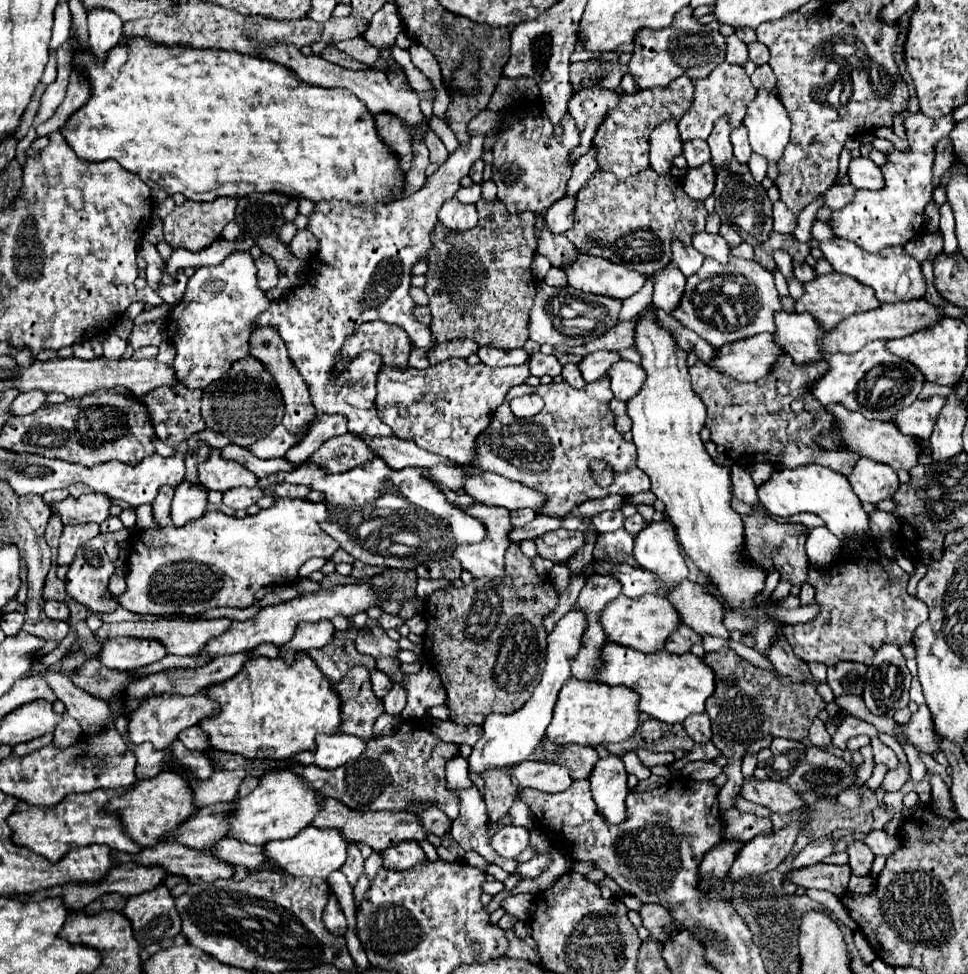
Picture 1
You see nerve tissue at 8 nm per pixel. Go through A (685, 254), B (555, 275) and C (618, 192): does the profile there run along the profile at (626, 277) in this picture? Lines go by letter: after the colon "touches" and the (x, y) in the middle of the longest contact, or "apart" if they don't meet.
A: apart
B: touches (565, 275)
C: touches (615, 262)

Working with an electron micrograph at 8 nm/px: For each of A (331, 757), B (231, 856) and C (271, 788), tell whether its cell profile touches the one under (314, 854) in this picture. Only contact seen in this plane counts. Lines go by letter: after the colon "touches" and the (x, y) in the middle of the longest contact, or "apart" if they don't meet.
A: apart
B: touches (262, 853)
C: touches (285, 837)

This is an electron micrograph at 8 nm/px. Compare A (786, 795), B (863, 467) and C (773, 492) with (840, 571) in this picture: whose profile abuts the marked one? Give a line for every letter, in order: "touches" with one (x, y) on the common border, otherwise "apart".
A: apart
B: apart
C: touches (856, 545)

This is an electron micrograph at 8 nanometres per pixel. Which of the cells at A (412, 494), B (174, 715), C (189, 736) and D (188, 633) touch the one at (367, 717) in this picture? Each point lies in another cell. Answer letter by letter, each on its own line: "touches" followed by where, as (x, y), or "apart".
A: apart
B: apart
C: apart
D: apart

